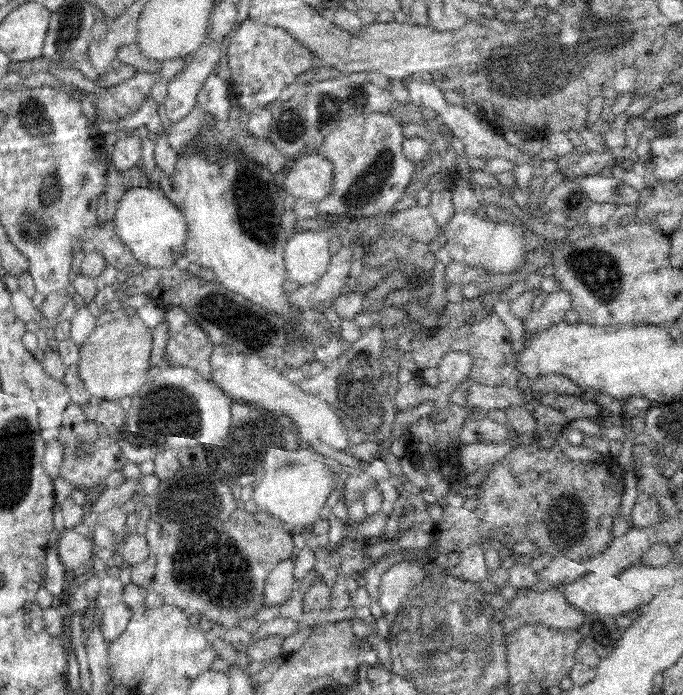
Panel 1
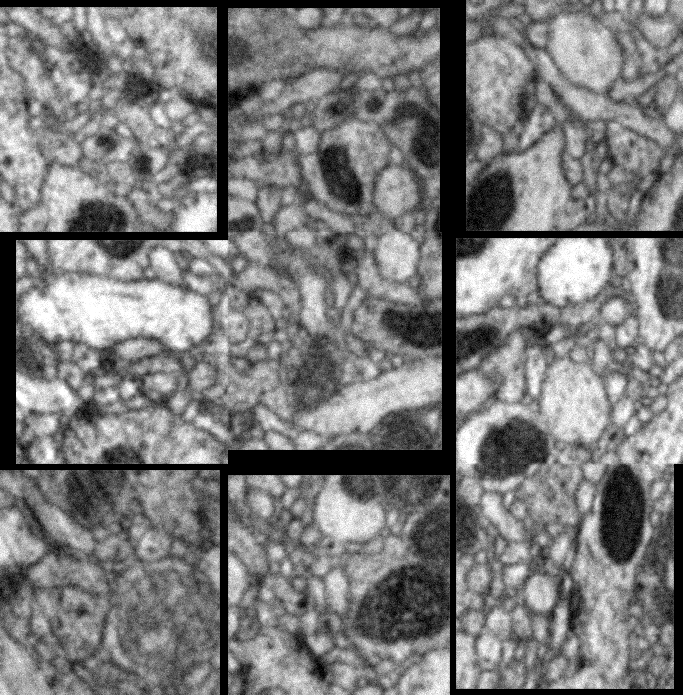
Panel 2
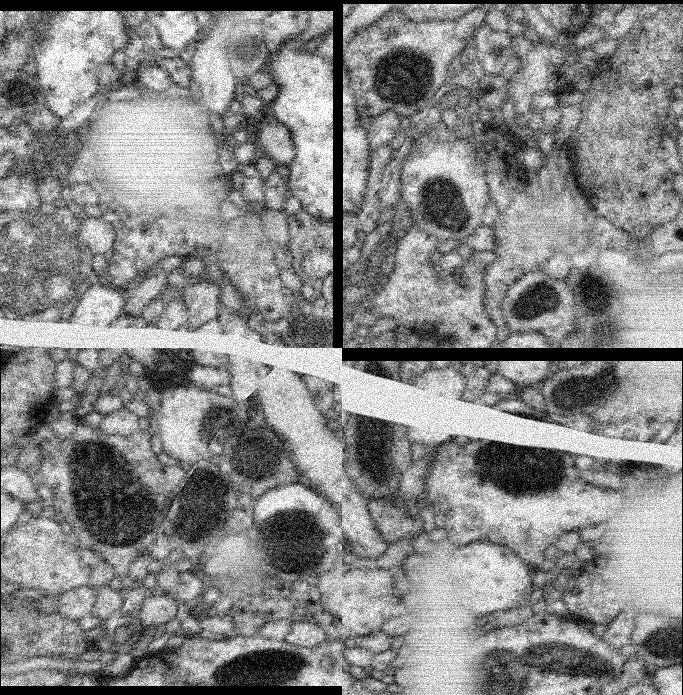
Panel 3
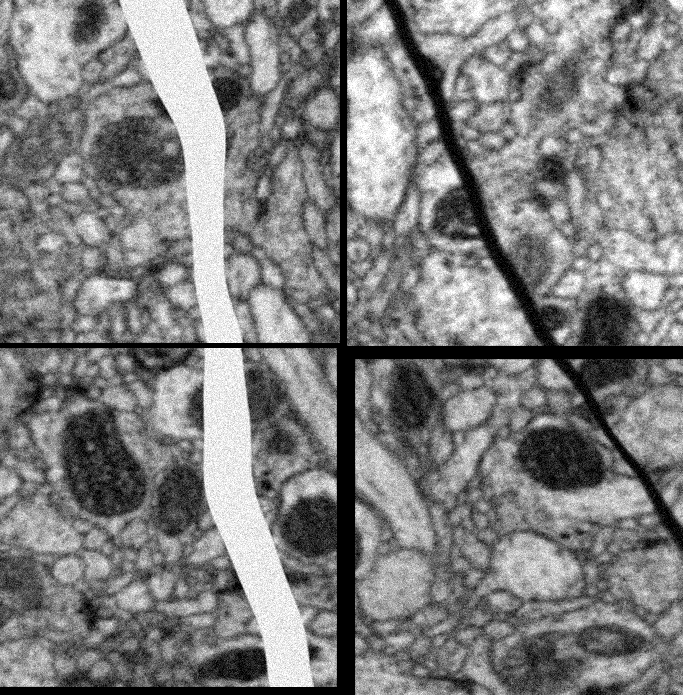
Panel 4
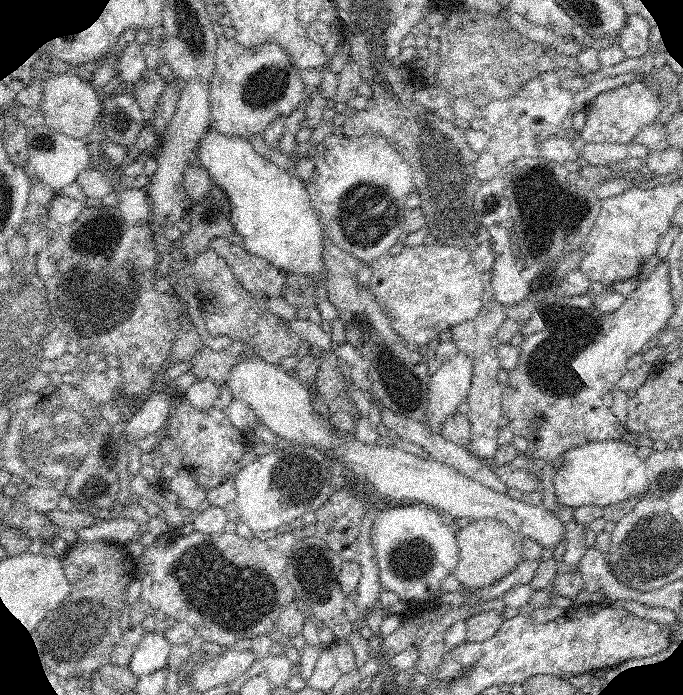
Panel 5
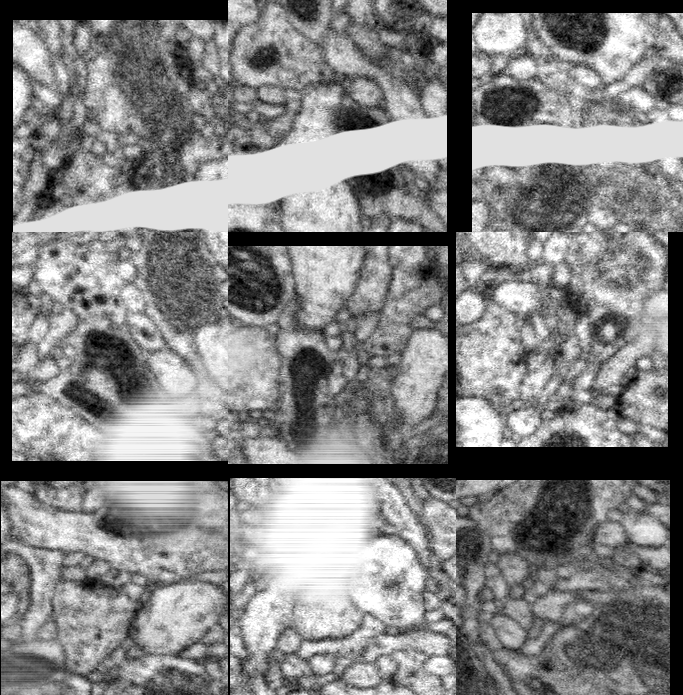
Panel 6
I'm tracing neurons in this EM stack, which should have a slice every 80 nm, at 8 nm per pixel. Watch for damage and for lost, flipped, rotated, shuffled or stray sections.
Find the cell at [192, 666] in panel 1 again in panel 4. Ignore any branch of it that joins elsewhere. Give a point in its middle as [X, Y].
[32, 524]

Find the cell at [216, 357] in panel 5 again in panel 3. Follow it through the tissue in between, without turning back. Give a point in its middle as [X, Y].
[204, 297]

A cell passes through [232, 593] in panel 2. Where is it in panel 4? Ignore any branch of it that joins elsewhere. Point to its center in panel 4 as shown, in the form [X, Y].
[100, 291]

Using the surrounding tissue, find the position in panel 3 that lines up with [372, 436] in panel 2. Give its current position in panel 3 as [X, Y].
[258, 416]

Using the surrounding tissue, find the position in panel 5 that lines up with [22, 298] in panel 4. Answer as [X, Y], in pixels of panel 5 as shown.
[70, 479]

